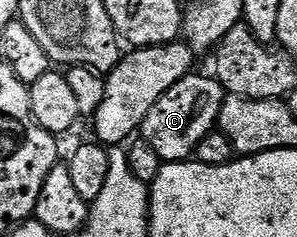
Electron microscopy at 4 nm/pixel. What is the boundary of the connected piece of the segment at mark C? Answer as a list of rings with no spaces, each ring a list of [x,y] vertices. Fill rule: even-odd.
[[[189,75],[174,83],[146,115],[142,126],[144,141],[157,153],[164,163],[187,161],[196,152],[196,148],[217,128],[220,112],[224,106],[225,92],[215,76],[196,77]]]

